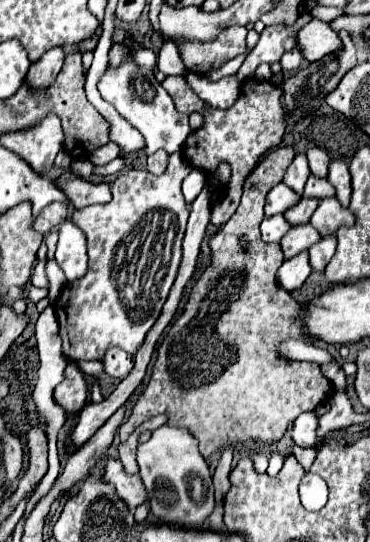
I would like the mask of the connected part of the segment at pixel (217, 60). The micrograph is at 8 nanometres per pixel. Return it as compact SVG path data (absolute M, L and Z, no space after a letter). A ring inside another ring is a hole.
M234 25L222 31L218 39L208 43L184 43L180 49L180 57L196 75L208 75L214 67L222 67L223 64L244 53L246 49L246 27Z

